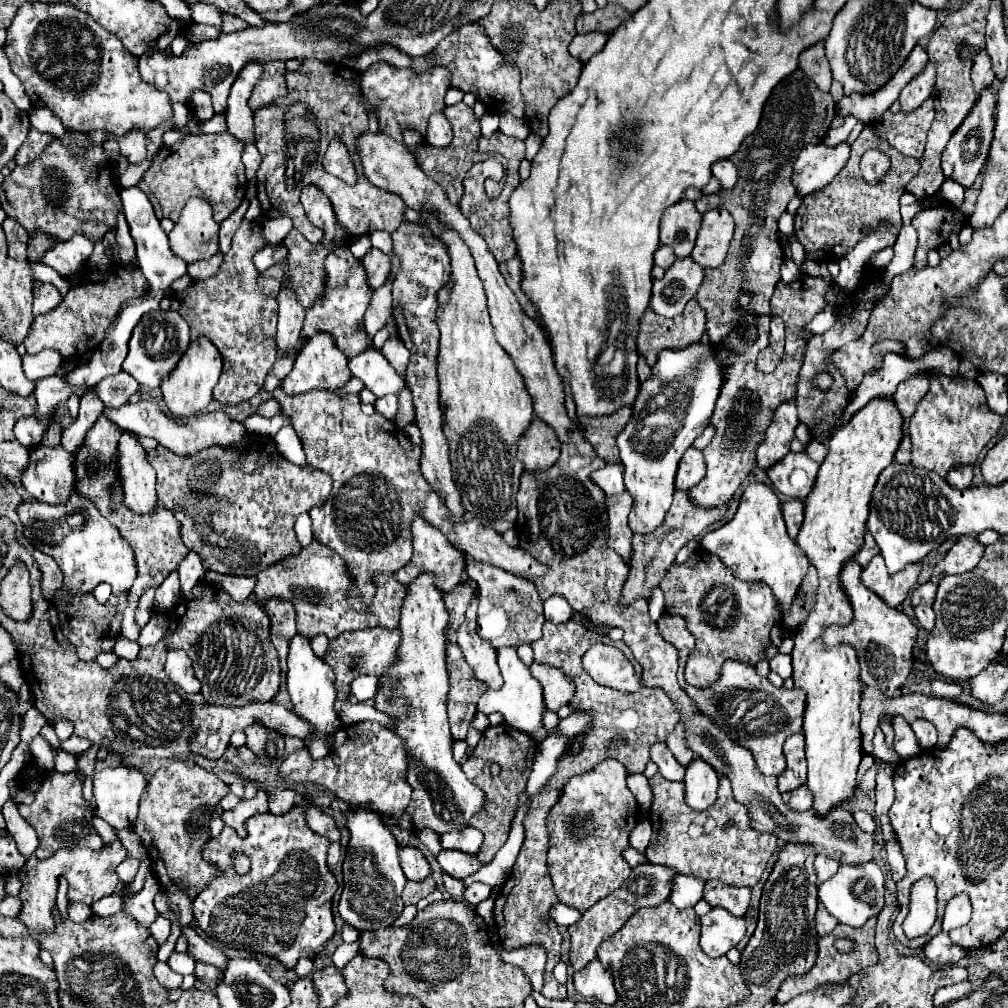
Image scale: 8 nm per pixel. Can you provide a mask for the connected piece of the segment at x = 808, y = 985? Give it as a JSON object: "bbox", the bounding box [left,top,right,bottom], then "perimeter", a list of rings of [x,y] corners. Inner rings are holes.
{"bbox":[775,918,877,1004],"perimeter":[[[871,918],[863,928],[847,928],[847,926],[839,924],[839,926],[833,930],[833,934],[819,938],[819,942],[817,942],[817,944],[819,944],[819,956],[817,956],[815,966],[813,966],[805,976],[795,976],[795,978],[785,980],[785,982],[781,984],[777,996],[775,996],[775,1002],[785,1004],[785,1002],[793,1000],[795,996],[799,996],[799,994],[803,994],[803,992],[813,992],[815,988],[819,988],[819,986],[823,986],[823,984],[845,984],[847,978],[855,976],[857,972],[865,970],[867,966],[873,966],[873,964],[877,962],[877,950],[875,950],[873,938],[875,938],[875,918]],[[841,938],[847,938],[847,940],[853,942],[853,950],[851,950],[851,952],[845,954],[845,952],[839,952],[839,950],[835,948],[835,942],[841,940]]]}

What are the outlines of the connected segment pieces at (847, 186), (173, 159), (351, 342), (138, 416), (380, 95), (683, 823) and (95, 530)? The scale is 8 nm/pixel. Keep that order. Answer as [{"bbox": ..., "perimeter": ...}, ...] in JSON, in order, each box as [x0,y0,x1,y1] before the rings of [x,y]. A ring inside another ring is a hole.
[{"bbox":[795,122,919,262],"perimeter":[[[877,122],[865,126],[861,136],[851,144],[851,158],[847,166],[835,176],[835,180],[823,190],[807,194],[795,214],[795,236],[803,244],[809,260],[837,262],[847,252],[851,252],[859,240],[873,234],[881,222],[901,224],[899,198],[905,192],[907,182],[919,172],[919,160],[901,156],[901,152],[895,152],[891,146],[887,146],[887,142],[875,134],[875,124]],[[869,148],[879,148],[891,156],[887,182],[881,182],[879,186],[867,186],[859,172],[859,158]]]},{"bbox":[143,134,245,222],"perimeter":[[[189,134],[177,144],[161,148],[149,170],[143,174],[143,180],[159,200],[165,218],[171,218],[173,222],[179,220],[179,214],[187,200],[191,196],[201,196],[211,202],[215,220],[223,222],[245,196],[245,168],[241,162],[241,154],[243,142],[235,140],[235,136],[231,134]]]},{"bbox":[303,248,373,358],"perimeter":[[[337,248],[325,258],[325,272],[327,272],[327,290],[323,300],[315,300],[315,304],[307,310],[303,334],[305,338],[317,332],[329,332],[335,338],[335,344],[347,358],[357,356],[363,350],[365,336],[361,332],[365,310],[371,304],[373,290],[367,284],[367,274],[363,272],[361,260],[357,260],[349,248]]]},{"bbox":[103,400,247,456],"perimeter":[[[139,400],[135,403],[127,403],[119,408],[104,408],[103,416],[107,416],[111,422],[115,422],[119,428],[135,432],[137,436],[149,436],[155,438],[161,446],[173,450],[179,456],[191,456],[191,452],[201,452],[203,448],[233,448],[243,440],[247,434],[247,428],[243,422],[233,420],[225,412],[209,412],[201,414],[197,418],[187,420],[171,420],[163,414],[163,410],[157,406],[157,402],[151,400]]]},{"bbox":[361,62,451,142],"perimeter":[[[375,62],[369,70],[361,74],[361,90],[365,96],[365,104],[377,108],[379,114],[379,130],[387,132],[391,138],[401,142],[399,132],[403,128],[413,128],[425,134],[427,120],[435,112],[445,110],[445,94],[451,88],[451,76],[447,76],[445,68],[431,68],[423,74],[411,72],[411,68],[395,68],[387,62]]]},{"bbox":[647,772,777,888],"perimeter":[[[657,772],[649,784],[655,794],[651,806],[653,836],[647,846],[647,858],[651,864],[671,866],[681,874],[697,876],[701,880],[721,880],[731,886],[753,888],[761,880],[769,858],[777,850],[777,836],[751,828],[747,808],[735,802],[731,794],[731,780],[721,774],[717,802],[705,812],[693,812],[683,802],[683,782],[669,782]]]},{"bbox":[19,492,135,594],"perimeter":[[[75,492],[67,504],[43,504],[25,502],[19,506],[19,518],[25,526],[25,536],[45,554],[53,556],[65,574],[65,586],[73,594],[73,574],[89,574],[89,588],[99,582],[111,584],[113,592],[129,590],[135,580],[135,554],[131,544],[123,540],[121,532],[101,516],[91,500],[79,498]],[[71,516],[81,516],[83,522],[75,522]]]}]

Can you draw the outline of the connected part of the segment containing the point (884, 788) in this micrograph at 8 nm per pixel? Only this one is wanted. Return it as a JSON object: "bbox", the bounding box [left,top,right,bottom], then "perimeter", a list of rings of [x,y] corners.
{"bbox":[875,766,895,842],"perimeter":[[[887,766],[881,768],[881,772],[877,774],[877,786],[875,786],[875,812],[883,830],[883,840],[889,842],[891,838],[895,838],[895,832],[889,824],[889,808],[893,804],[893,770],[889,770]]]}

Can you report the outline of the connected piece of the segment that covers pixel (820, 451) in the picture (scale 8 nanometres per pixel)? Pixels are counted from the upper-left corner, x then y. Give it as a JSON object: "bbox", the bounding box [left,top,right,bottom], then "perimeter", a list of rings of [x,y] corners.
{"bbox":[805,439,828,464],"perimeter":[[[813,439],[806,446],[805,452],[809,456],[809,458],[821,464],[826,458],[828,449],[824,444],[819,444],[817,440]]]}

